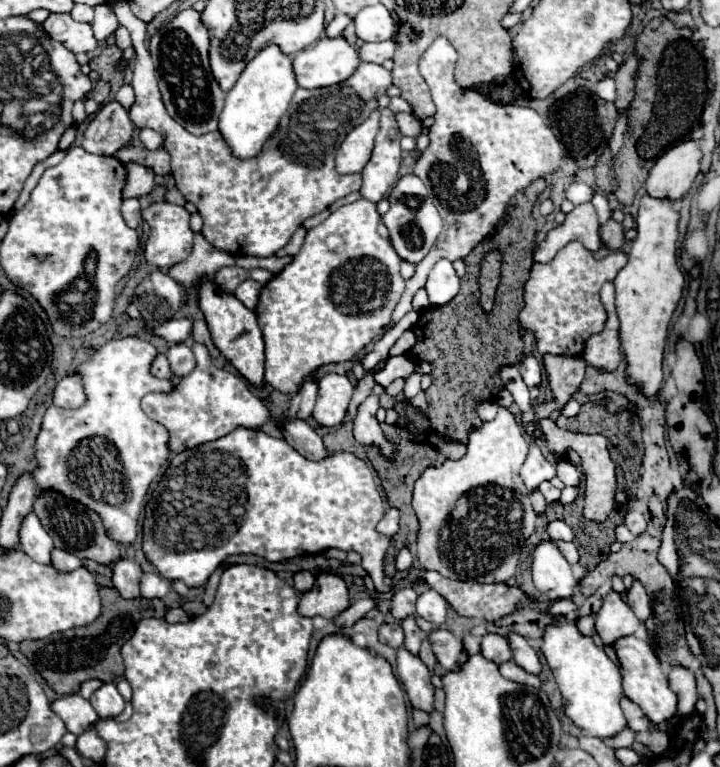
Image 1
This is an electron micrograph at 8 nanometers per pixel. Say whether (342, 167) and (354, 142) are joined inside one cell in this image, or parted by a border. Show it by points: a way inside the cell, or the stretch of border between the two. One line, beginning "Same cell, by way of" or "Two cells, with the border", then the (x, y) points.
Same cell, by way of (352, 155)

